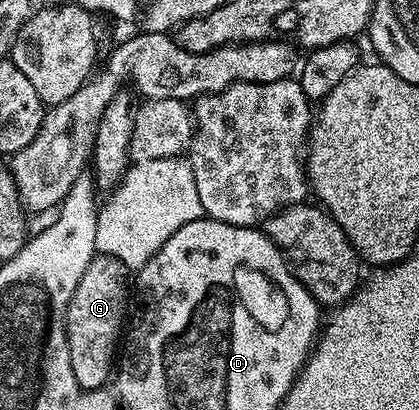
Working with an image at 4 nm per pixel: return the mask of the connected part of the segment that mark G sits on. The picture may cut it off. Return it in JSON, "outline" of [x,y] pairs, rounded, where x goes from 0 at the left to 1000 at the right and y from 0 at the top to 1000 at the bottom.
{"outline":[[[232,620],[215,634],[186,702],[177,702],[162,754],[162,837],[177,917],[193,954],[243,951],[260,939],[301,793],[301,759],[310,729],[310,661],[291,634],[253,620]]]}

